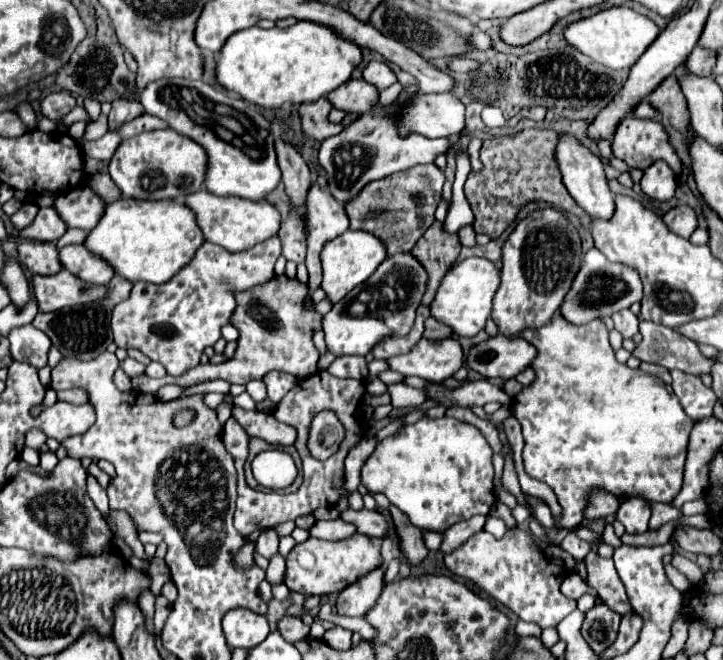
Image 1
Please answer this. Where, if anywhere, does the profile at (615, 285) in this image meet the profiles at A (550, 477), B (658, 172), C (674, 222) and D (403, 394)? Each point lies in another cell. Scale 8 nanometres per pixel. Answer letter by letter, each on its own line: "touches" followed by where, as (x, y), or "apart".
A: touches (577, 324)
B: apart
C: apart
D: apart

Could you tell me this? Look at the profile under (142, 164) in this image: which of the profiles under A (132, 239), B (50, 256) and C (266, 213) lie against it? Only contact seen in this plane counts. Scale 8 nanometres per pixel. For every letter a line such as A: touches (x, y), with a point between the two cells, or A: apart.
A: touches (152, 199)
B: apart
C: touches (193, 193)

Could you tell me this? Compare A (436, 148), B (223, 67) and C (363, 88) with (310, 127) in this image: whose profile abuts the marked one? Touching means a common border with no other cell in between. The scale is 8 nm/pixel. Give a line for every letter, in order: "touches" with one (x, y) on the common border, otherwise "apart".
A: touches (332, 135)
B: touches (312, 101)
C: touches (329, 101)

